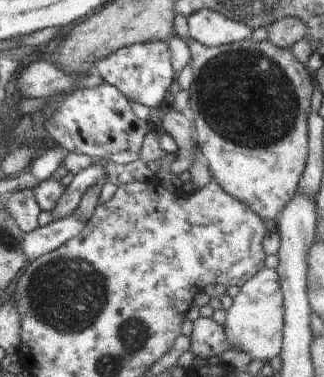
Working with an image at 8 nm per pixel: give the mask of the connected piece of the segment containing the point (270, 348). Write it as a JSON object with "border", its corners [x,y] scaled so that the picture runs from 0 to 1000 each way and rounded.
{"border":[[[812,708],[781,737],[772,737],[750,759],[741,759],[735,780],[719,788],[716,812],[701,820],[691,875],[713,923],[738,923],[744,934],[762,934],[778,955],[833,958],[867,939],[873,907],[877,812],[873,769],[861,732],[849,714]]]}

